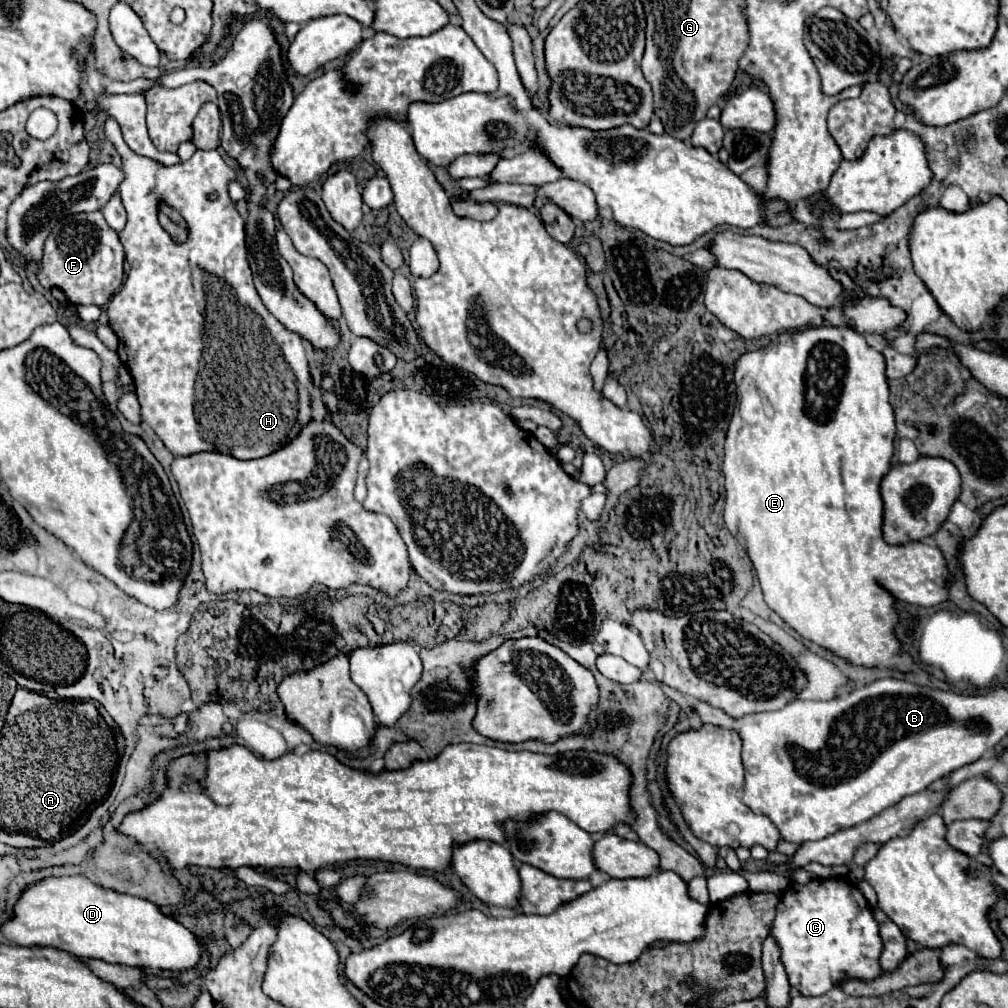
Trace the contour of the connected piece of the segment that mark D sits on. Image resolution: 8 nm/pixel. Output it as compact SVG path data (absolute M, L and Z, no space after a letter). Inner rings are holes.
M81 875L51 877L27 887L15 907L15 919L5 923L1 931L23 947L55 947L81 959L101 959L129 967L191 971L201 961L197 935L165 915L159 905L103 889Z

